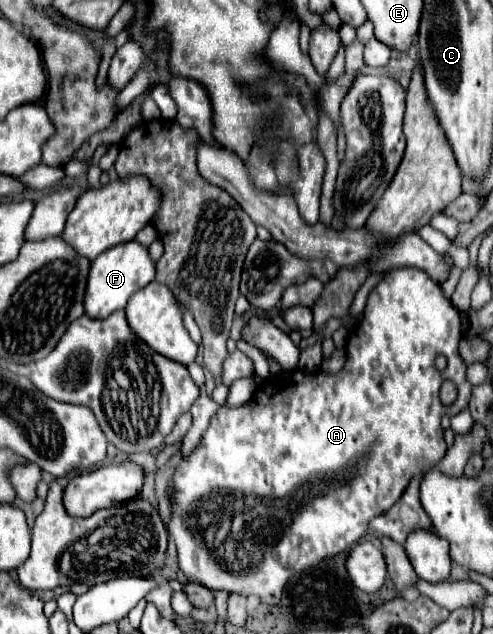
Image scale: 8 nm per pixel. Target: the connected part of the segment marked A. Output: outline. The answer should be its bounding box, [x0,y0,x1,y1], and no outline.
[169,268,471,606]

